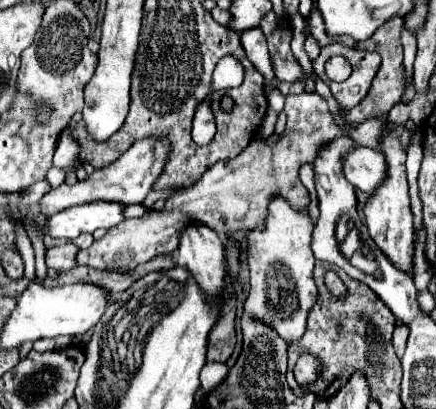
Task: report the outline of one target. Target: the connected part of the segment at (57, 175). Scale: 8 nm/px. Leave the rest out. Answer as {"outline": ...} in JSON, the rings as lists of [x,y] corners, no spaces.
{"outline":[[[51,168],[51,170],[47,172],[45,180],[49,182],[49,186],[51,186],[51,188],[57,188],[59,184],[63,184],[65,174],[67,174],[67,172],[71,172],[71,170],[77,170],[77,168]]]}

